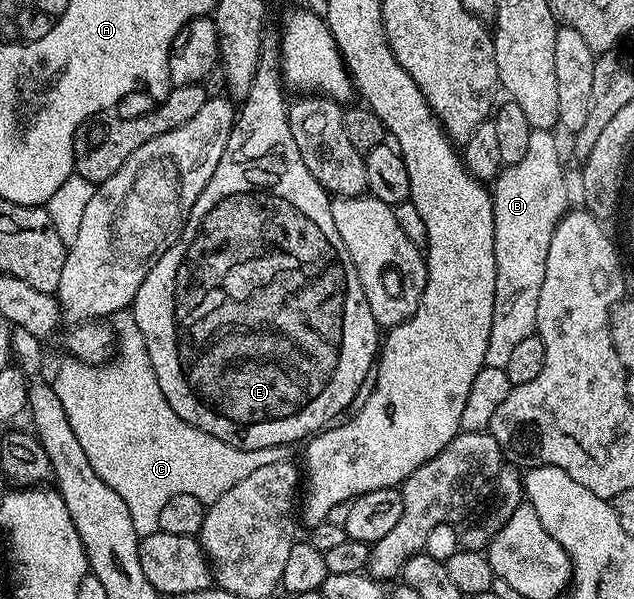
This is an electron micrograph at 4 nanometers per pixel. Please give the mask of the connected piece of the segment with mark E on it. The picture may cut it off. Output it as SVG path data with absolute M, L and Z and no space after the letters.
M268 29L264 32L254 85L239 104L230 141L226 141L226 153L222 153L222 161L218 161L214 177L210 177L206 189L202 189L202 197L194 201L194 209L178 241L156 262L154 269L150 269L130 308L138 321L138 329L142 329L142 337L146 337L146 353L150 353L150 365L154 365L158 385L166 401L170 401L170 409L174 409L174 413L178 413L182 421L210 433L210 437L218 437L218 441L222 441L227 447L237 447L243 451L283 448L284 443L307 440L329 426L335 420L332 419L335 415L343 416L343 411L357 402L361 394L360 386L369 382L378 359L378 348L382 343L381 328L374 321L374 313L370 313L370 305L362 293L354 261L350 261L350 253L346 253L346 245L342 245L342 237L338 237L332 199L324 187L314 181L314 173L306 169L306 161L302 161L298 145L294 145L284 91L286 92L286 87L280 73L280 41L277 32Z

